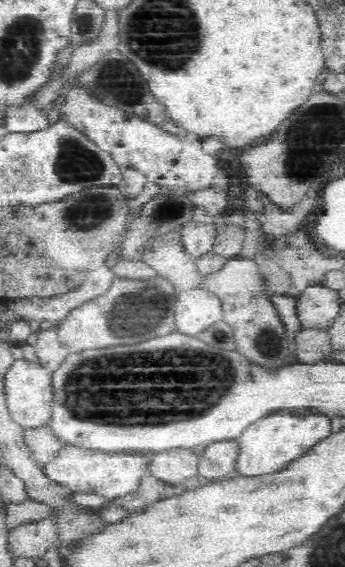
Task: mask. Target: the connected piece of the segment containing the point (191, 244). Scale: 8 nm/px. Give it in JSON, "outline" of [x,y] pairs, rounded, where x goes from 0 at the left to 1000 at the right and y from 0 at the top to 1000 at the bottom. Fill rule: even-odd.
{"outline":[[[559,388],[525,402],[525,423],[536,441],[565,455],[612,444],[623,427],[626,400],[620,393]]]}

